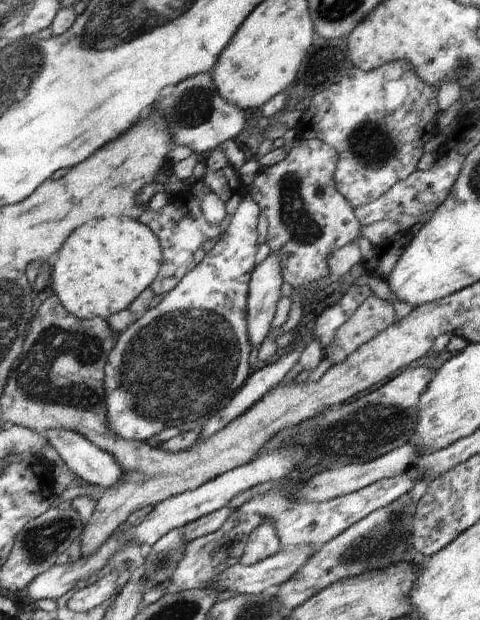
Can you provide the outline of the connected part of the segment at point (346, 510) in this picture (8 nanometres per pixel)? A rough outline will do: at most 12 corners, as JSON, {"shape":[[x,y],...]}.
{"shape":[[419,469],[318,503],[249,497],[186,543],[166,593],[238,564],[266,519],[282,547],[319,546],[415,488]]}

